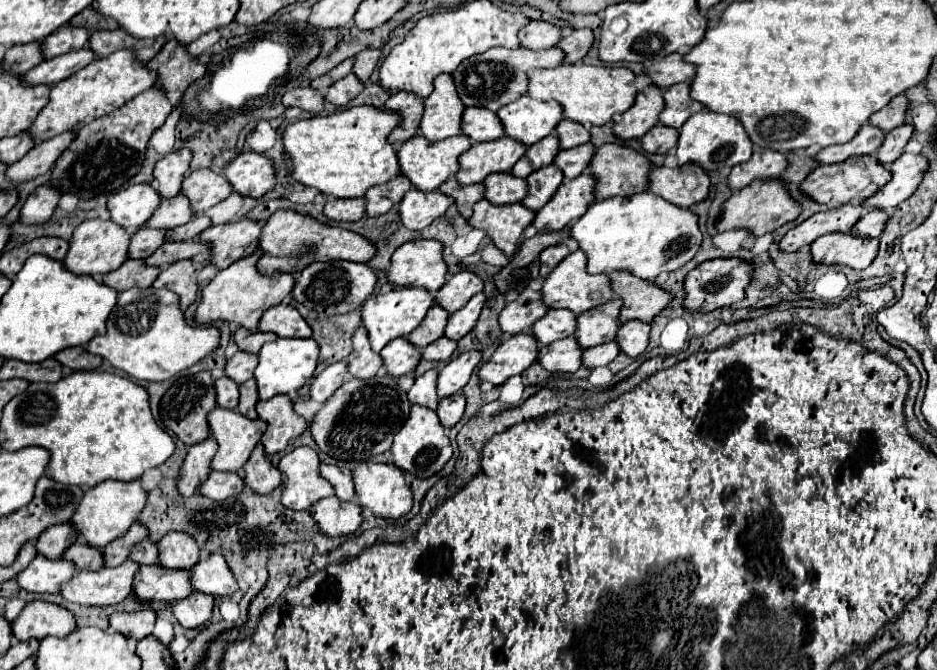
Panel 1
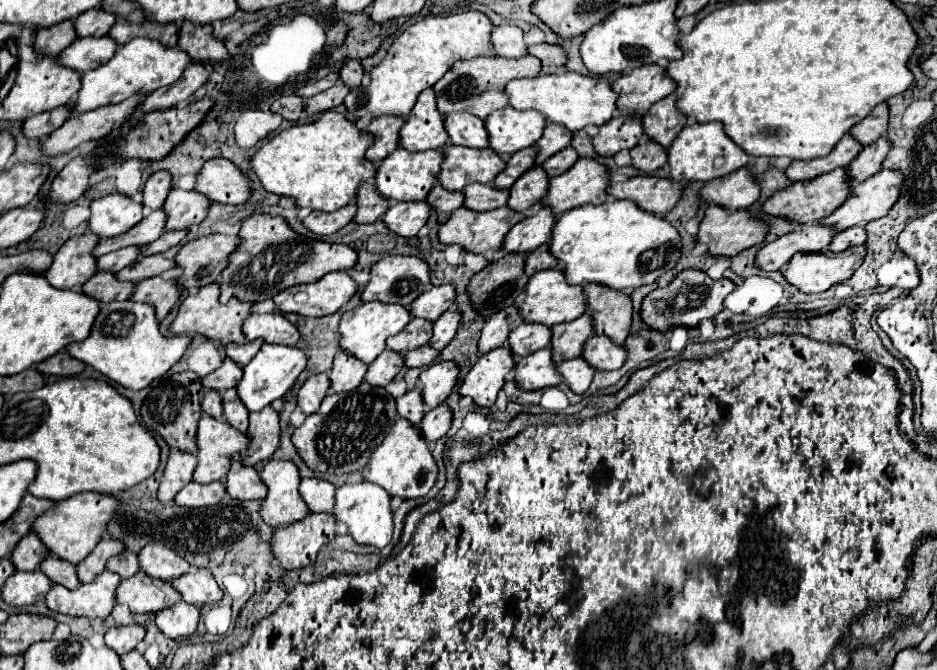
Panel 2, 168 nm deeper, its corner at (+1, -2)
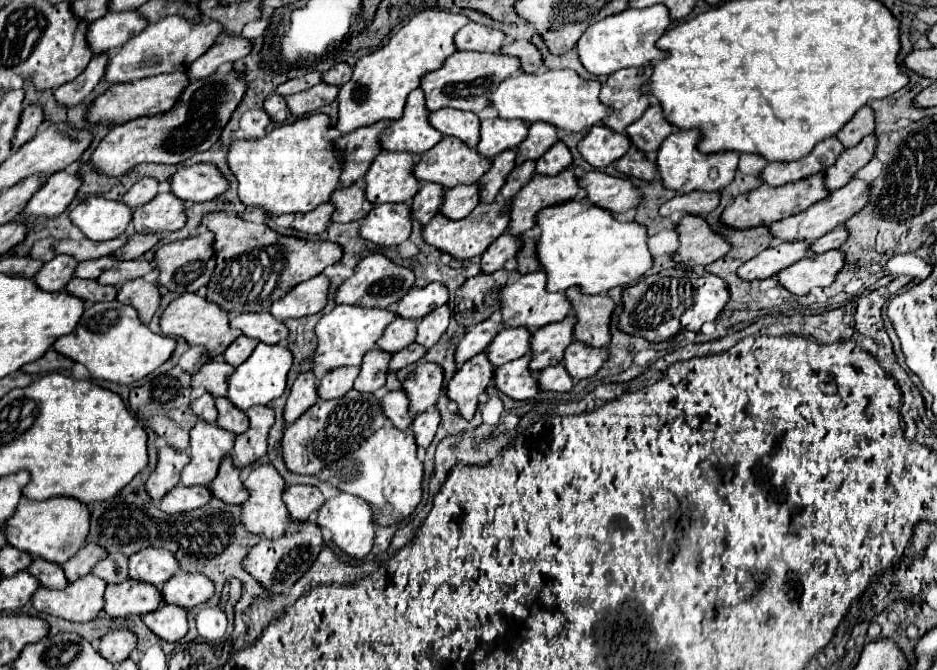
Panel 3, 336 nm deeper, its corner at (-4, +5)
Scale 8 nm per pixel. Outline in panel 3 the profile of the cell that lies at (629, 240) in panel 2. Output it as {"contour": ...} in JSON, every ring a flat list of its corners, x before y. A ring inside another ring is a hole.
{"contour":[[563,202,549,208,543,208,537,214,537,226,541,228,541,236,535,242,537,260,547,274,547,290,549,292,565,292,571,286,579,286,583,294,605,294,615,286,629,286,639,282,643,274,653,266,651,252,647,248,647,230,637,222,617,222,611,212,593,206,591,202]]}

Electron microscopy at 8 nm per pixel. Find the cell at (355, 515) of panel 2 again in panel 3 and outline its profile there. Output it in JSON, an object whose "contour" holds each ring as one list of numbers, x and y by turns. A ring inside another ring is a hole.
{"contour":[[339,492,335,498,327,500,321,510,317,510,315,524,319,528,327,528,331,532,331,542,335,548,339,548,343,554,347,554,353,560,365,558,371,548,373,548,373,538,375,538,375,524,373,524,373,508,363,502,357,496]]}

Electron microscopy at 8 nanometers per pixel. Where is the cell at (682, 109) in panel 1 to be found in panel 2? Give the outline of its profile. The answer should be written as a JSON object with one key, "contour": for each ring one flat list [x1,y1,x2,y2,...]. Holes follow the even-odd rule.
{"contour":[[668,95,650,107,642,121,646,135,656,143,668,147,688,123,688,117,676,111,676,95]]}

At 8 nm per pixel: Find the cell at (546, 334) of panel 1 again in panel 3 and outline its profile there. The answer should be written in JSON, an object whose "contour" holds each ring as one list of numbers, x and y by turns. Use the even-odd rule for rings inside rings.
{"contour":[[505,328,501,330,491,344,485,348,485,354,493,366,517,360,529,352,529,332,525,328]]}

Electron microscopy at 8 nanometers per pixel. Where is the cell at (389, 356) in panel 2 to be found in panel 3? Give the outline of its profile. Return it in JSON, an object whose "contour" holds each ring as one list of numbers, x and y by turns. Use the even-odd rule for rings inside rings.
{"contour":[[373,348,371,352,367,352,363,356,361,370,359,370,359,376,355,378,355,386,353,388,359,390,359,392,373,394,377,388,385,386,389,360,391,360,391,354,379,350,379,348]]}

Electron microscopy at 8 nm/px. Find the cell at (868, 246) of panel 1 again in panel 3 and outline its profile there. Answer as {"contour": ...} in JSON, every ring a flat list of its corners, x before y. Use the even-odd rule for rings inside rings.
{"contour":[[829,250,821,256,805,256,777,274,779,284,791,294,805,296,813,288,825,288,833,282,835,274,843,268,845,254]]}

